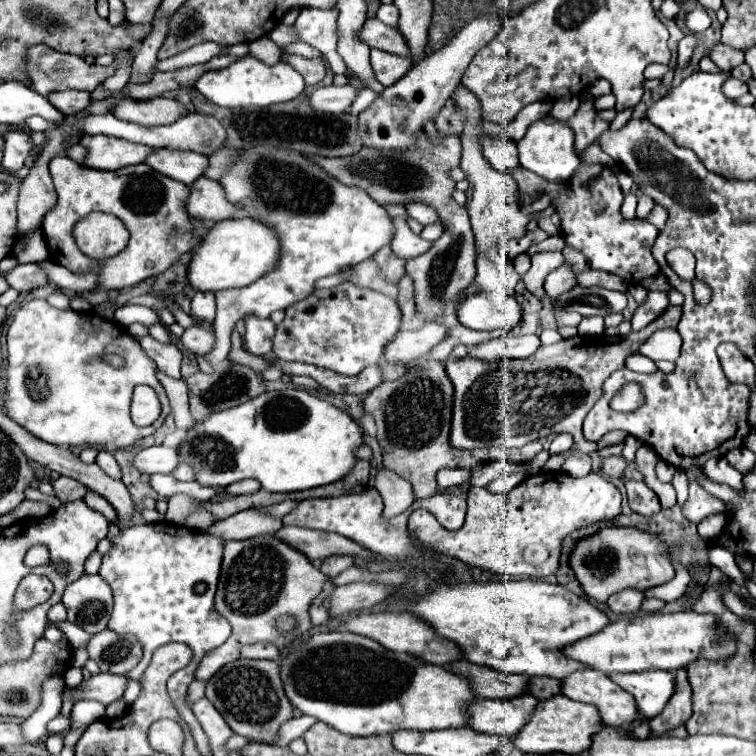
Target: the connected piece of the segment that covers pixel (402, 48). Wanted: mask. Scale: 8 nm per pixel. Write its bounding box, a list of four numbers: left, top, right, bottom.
[359,19,411,57]

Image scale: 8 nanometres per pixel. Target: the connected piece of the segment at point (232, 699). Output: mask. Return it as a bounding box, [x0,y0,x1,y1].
[205,659,293,741]

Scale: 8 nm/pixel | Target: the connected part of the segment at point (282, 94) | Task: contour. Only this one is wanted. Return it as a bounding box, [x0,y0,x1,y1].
[193,55,305,107]

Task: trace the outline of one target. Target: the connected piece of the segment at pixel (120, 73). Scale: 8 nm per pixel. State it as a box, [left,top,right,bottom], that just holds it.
[103,57,133,93]

